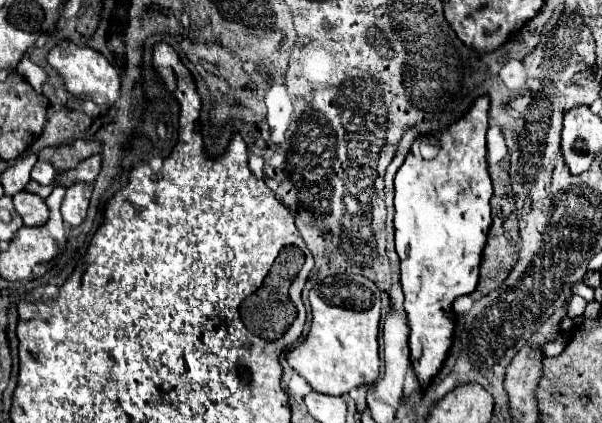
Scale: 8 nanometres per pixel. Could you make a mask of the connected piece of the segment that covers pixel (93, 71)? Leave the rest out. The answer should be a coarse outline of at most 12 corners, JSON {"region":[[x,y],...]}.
{"region":[[63,42],[47,60],[73,96],[113,104],[121,74],[97,50]]}

